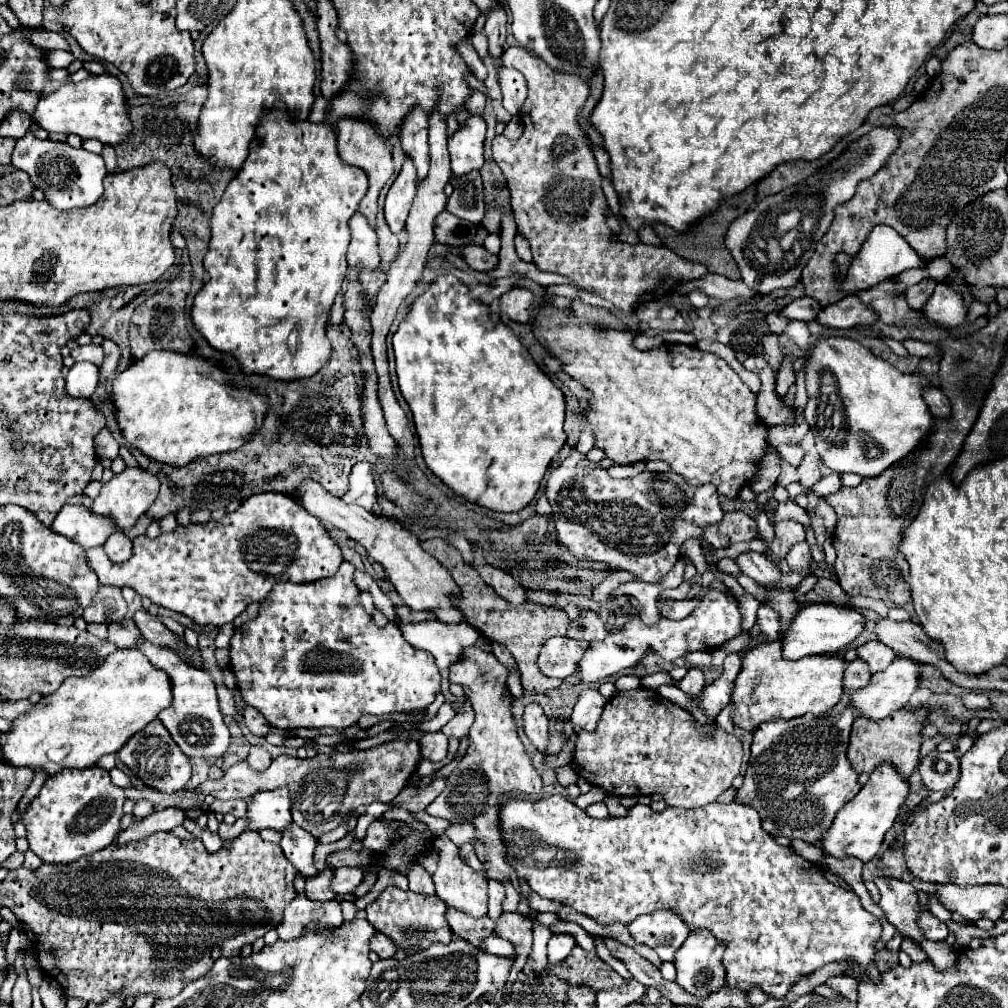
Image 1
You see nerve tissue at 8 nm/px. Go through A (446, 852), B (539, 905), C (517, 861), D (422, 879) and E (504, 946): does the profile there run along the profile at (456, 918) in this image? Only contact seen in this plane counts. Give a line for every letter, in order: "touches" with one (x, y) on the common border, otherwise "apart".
A: touches (467, 912)
B: apart
C: apart
D: apart
E: touches (484, 938)

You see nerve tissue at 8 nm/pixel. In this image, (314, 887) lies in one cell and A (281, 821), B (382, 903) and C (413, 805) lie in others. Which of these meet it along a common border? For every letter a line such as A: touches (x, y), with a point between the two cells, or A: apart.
A: apart
B: apart
C: apart

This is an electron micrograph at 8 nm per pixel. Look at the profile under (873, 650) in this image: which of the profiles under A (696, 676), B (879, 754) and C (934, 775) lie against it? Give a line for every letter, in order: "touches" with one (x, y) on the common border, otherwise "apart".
A: apart
B: apart
C: apart

